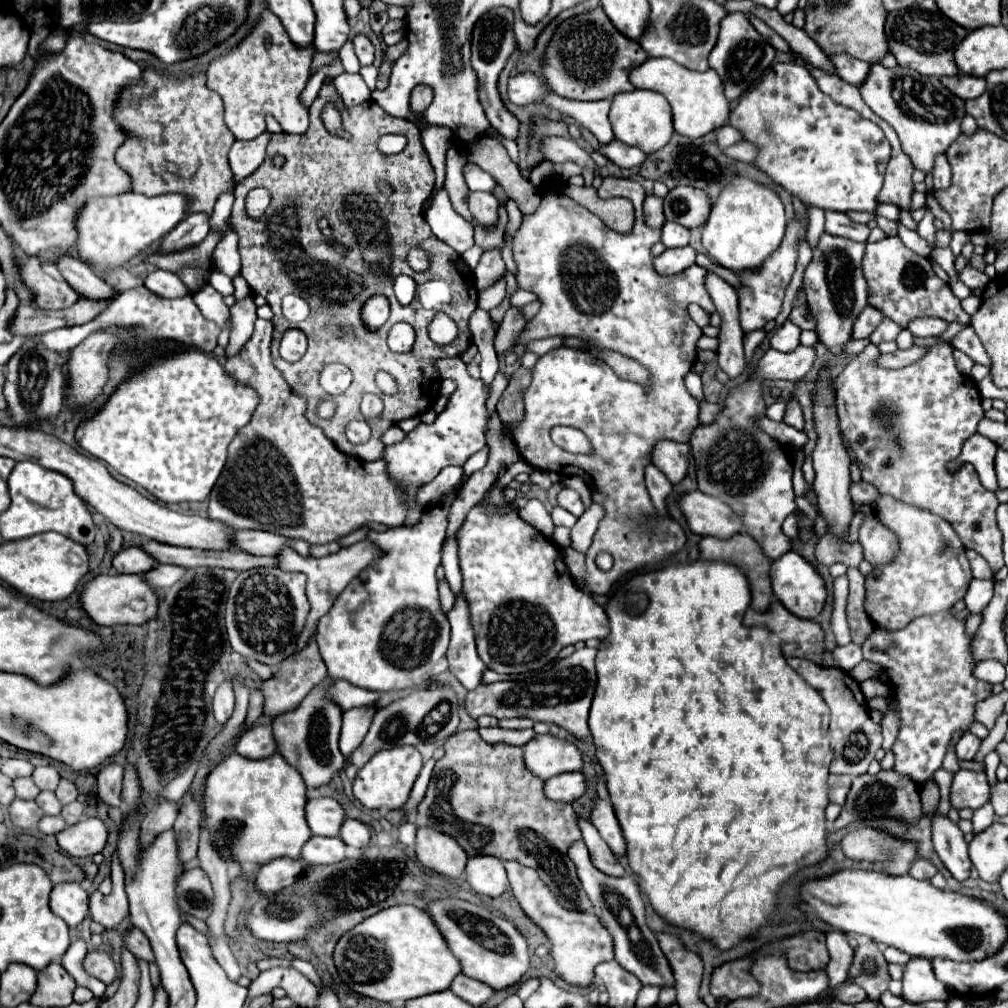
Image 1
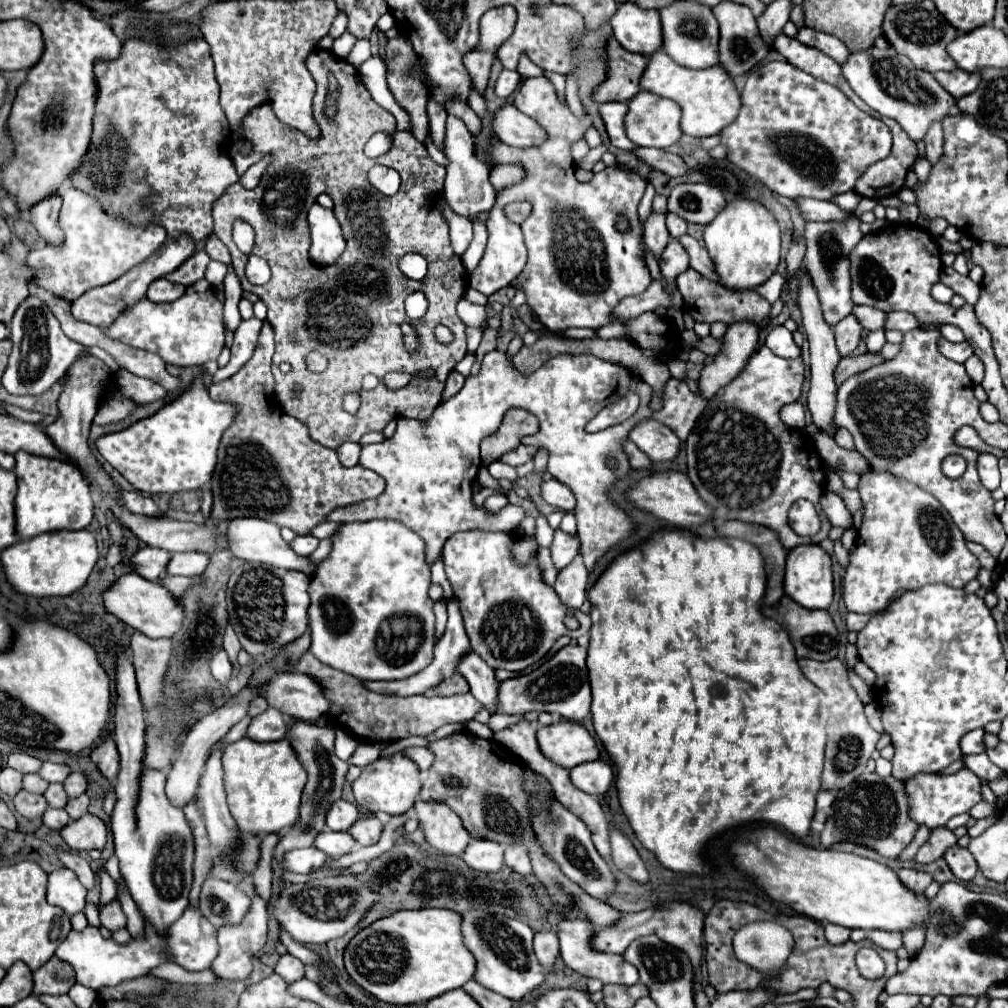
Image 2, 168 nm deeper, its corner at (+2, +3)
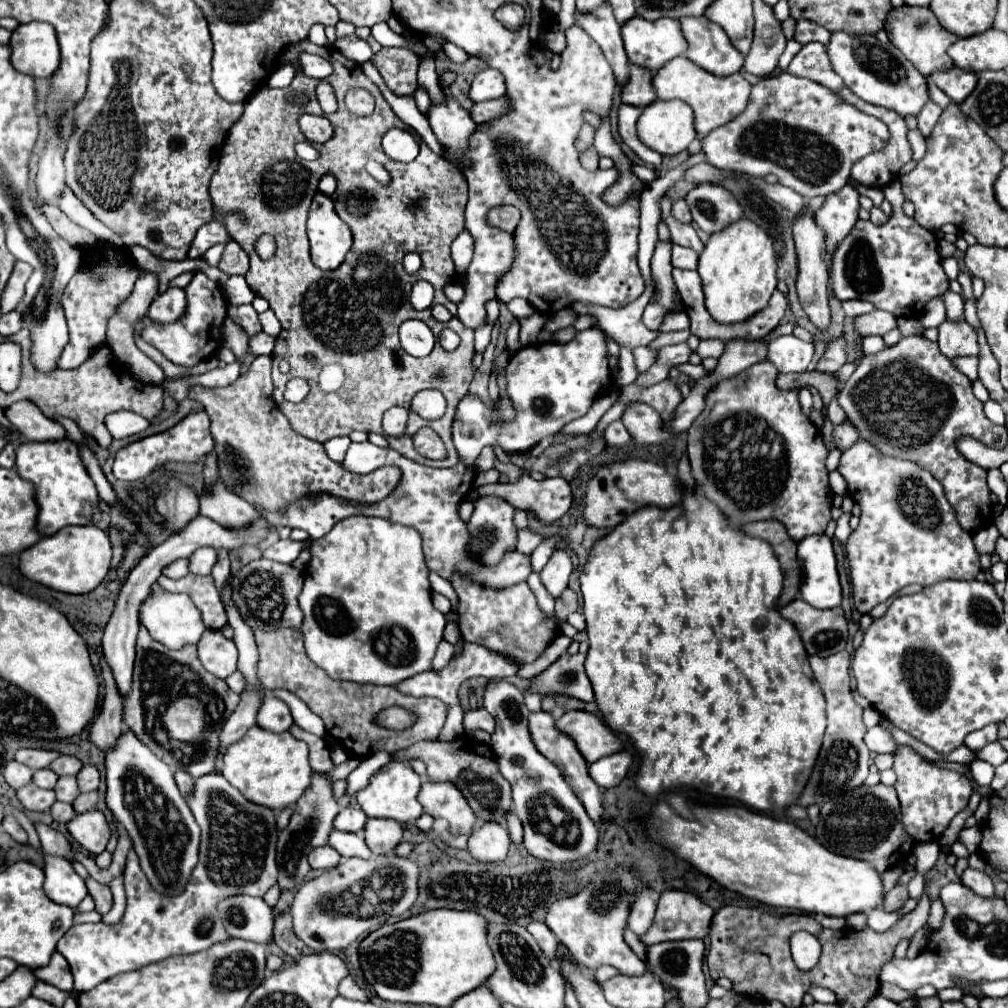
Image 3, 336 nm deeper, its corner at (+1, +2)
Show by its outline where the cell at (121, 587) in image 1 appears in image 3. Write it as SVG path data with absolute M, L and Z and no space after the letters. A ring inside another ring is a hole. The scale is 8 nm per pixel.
M158 584L152 586L152 598L148 598L148 602L144 602L144 606L140 608L140 624L148 628L152 638L156 638L158 642L172 650L180 650L182 646L188 644L198 644L202 632L206 630L202 614L196 608L196 604L188 598L188 594L172 594Z

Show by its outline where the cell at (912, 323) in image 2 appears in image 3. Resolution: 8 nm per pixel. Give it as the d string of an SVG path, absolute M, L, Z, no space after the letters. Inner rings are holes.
M872 310L868 314L862 314L858 318L854 318L854 328L862 334L862 336L882 336L888 330L896 328L896 316L884 312L884 310Z

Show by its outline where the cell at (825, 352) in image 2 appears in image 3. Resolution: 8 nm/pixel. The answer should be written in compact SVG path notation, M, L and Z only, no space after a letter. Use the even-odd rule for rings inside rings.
M800 214L794 220L792 226L798 262L800 262L800 274L798 274L798 296L804 312L808 318L820 328L828 328L830 322L830 308L828 308L828 266L830 266L830 254L826 250L826 232L820 230L820 226L814 222L814 214Z

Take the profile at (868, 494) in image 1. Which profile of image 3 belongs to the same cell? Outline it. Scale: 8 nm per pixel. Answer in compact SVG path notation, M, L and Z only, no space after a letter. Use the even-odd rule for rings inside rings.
M850 420L834 426L834 432L832 432L832 438L834 438L834 446L838 450L846 450L848 446L852 446L856 440L858 440L858 430L854 428L854 424Z

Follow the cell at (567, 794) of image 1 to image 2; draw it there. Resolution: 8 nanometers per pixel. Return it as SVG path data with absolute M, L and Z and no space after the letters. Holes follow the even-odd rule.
M605 761L583 763L569 771L569 779L577 789L589 795L603 795L613 781L613 769Z

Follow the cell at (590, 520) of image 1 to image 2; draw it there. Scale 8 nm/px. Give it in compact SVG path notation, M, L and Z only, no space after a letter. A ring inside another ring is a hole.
M555 531L555 539L553 539L553 545L551 545L551 557L553 557L553 563L559 571L563 567L567 567L577 557L579 549L581 549L579 535L567 535L567 533Z

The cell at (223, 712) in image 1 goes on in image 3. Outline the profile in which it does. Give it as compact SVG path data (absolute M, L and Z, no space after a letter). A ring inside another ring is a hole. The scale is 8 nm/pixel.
M206 630L198 644L198 658L208 672L226 678L236 670L238 650L236 644L224 638L218 630Z

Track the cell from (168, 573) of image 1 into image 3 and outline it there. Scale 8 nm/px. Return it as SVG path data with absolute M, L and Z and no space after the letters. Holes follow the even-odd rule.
M212 548L196 550L196 554L192 554L192 558L190 558L190 572L194 572L194 574L210 574L212 566L216 564L216 556L218 556L218 552L212 550Z

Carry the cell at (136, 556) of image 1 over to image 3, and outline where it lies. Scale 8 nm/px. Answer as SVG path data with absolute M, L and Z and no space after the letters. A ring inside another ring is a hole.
M184 558L184 560L172 562L170 566L164 568L164 574L170 576L170 578L182 578L182 576L186 576L188 574L188 560Z

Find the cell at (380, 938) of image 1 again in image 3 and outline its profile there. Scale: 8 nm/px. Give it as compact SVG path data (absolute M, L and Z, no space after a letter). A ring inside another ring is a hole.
M428 910L368 934L360 942L360 964L366 980L384 1000L452 1006L460 996L482 986L496 970L486 934L488 922L476 912Z

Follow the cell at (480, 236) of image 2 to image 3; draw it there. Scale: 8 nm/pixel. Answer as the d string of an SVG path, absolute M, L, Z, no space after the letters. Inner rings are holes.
M446 96L444 102L430 104L428 120L430 120L430 126L436 134L436 138L440 142L444 142L444 146L448 146L448 150L452 150L448 160L452 160L456 166L460 166L460 170L464 170L460 154L464 152L464 142L466 142L468 134L472 134L472 130L476 128L470 114L460 106L460 102L456 98Z

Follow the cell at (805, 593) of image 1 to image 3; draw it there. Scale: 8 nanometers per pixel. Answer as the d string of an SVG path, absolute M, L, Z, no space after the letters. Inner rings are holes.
M812 534L798 542L798 558L804 570L800 596L816 608L836 608L842 602L842 586L836 568L832 540Z

